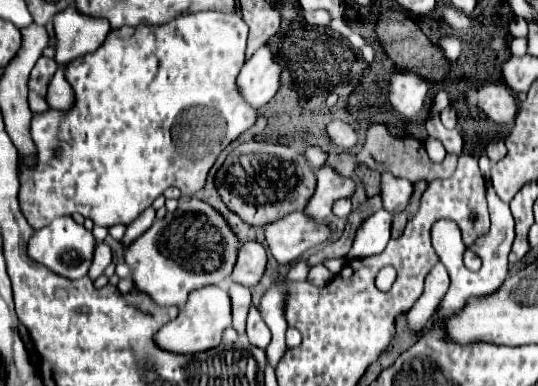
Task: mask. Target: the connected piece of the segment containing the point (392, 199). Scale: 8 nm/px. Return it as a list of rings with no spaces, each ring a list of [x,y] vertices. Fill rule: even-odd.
[[[389,171],[381,173],[381,183],[379,183],[379,193],[383,201],[383,209],[389,213],[401,213],[411,197],[413,183],[407,179],[399,179],[391,175]]]

